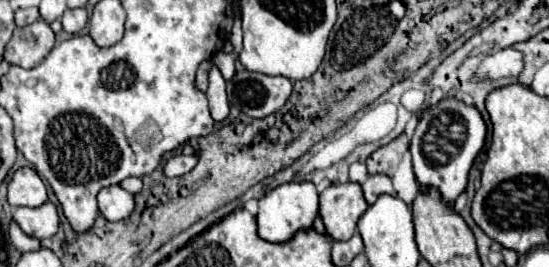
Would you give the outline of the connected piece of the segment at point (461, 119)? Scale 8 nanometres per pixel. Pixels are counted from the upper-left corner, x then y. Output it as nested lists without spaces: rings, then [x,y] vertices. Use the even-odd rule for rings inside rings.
[[[445,96],[419,120],[411,138],[413,170],[419,184],[435,184],[443,192],[443,200],[453,202],[467,186],[467,176],[475,156],[485,144],[487,126],[475,106],[469,106],[455,96]]]

